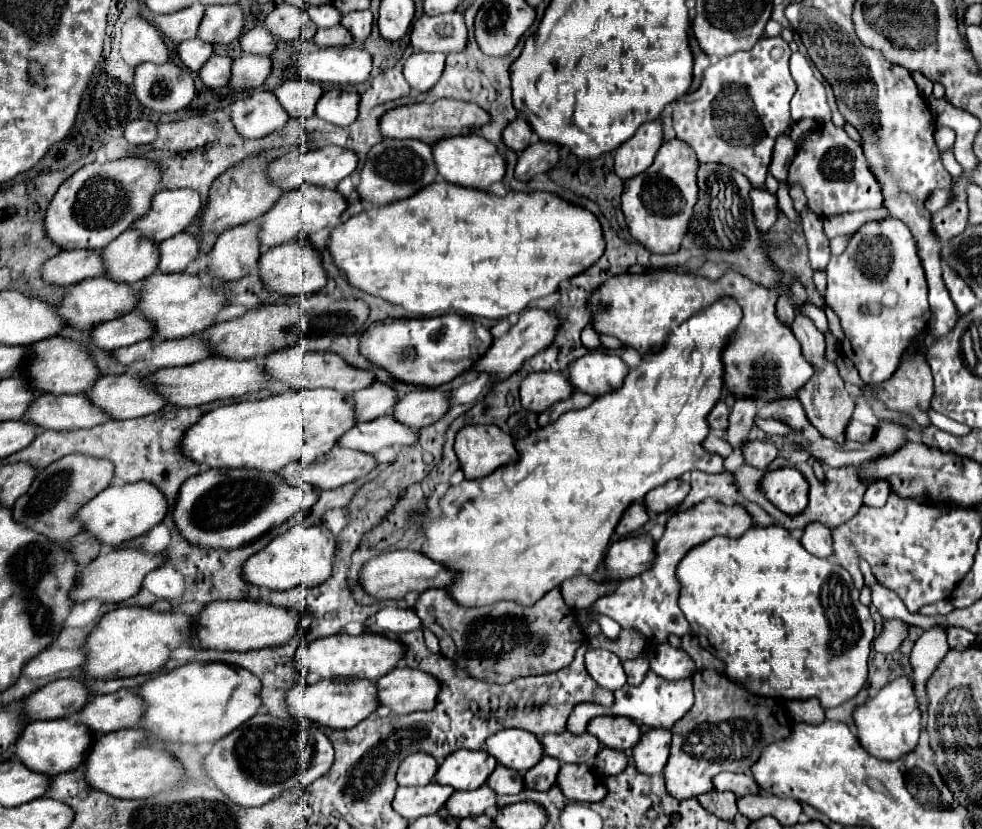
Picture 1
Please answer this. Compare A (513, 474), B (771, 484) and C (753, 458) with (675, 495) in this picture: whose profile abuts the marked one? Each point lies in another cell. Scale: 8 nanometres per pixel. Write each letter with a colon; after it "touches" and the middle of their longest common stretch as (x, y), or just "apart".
A: touches (659, 485)
B: apart
C: apart

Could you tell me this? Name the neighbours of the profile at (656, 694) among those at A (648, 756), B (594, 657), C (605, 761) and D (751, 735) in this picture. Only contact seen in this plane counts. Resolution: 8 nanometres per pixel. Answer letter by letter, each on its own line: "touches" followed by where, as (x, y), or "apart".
A: touches (660, 728)
B: touches (619, 687)
C: apart
D: touches (691, 705)

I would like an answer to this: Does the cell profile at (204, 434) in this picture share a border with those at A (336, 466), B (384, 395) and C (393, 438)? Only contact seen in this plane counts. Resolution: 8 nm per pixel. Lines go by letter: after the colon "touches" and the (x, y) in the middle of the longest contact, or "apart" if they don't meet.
A: touches (310, 462)
B: touches (354, 406)
C: touches (346, 433)

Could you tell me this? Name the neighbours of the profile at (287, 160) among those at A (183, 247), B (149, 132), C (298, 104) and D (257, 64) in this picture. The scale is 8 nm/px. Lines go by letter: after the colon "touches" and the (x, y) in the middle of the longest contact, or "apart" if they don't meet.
A: apart
B: apart
C: apart
D: apart

